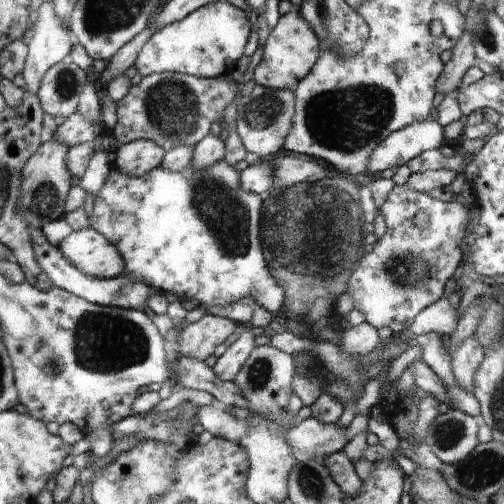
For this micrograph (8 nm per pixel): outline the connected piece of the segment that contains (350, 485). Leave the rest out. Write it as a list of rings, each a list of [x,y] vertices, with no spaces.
[[[343,450],[331,454],[324,465],[344,494],[354,496],[362,488],[363,480],[356,474],[353,462]]]

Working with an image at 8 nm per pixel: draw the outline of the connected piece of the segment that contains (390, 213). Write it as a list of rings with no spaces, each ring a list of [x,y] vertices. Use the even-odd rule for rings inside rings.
[[[407,184],[404,185],[393,185],[391,187],[390,194],[388,194],[387,199],[384,201],[384,204],[379,208],[379,212],[384,216],[386,222],[387,230],[382,238],[379,238],[379,241],[376,243],[374,252],[372,254],[366,254],[362,260],[360,260],[360,266],[356,268],[356,272],[352,274],[352,278],[348,280],[348,288],[346,288],[346,293],[348,293],[352,300],[354,301],[354,308],[364,312],[366,321],[368,321],[374,329],[382,328],[387,326],[394,332],[394,334],[400,334],[404,329],[406,329],[409,324],[416,318],[416,315],[419,312],[422,312],[424,309],[427,309],[430,305],[433,305],[435,302],[438,302],[439,299],[444,296],[444,286],[446,282],[452,278],[452,274],[456,272],[456,268],[460,266],[462,262],[462,251],[460,249],[460,242],[466,236],[466,232],[470,229],[467,227],[472,224],[472,211],[468,210],[465,207],[465,203],[454,197],[450,202],[439,201],[438,199],[431,198],[428,193],[418,192],[413,188],[410,188]],[[420,213],[428,213],[430,217],[430,226],[423,229],[420,227],[416,220],[417,216]]]

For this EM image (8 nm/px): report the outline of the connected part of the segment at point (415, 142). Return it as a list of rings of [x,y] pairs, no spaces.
[[[437,121],[413,122],[376,146],[369,158],[367,176],[377,177],[386,168],[402,166],[426,150],[439,148],[443,142],[443,127]]]

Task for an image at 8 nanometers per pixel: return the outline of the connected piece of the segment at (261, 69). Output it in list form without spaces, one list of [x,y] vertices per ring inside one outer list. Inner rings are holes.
[[[294,6],[286,15],[279,18],[270,32],[263,47],[263,56],[254,70],[254,80],[258,85],[275,89],[290,89],[293,91],[297,84],[304,80],[310,69],[315,65],[320,54],[320,40],[312,27]]]

